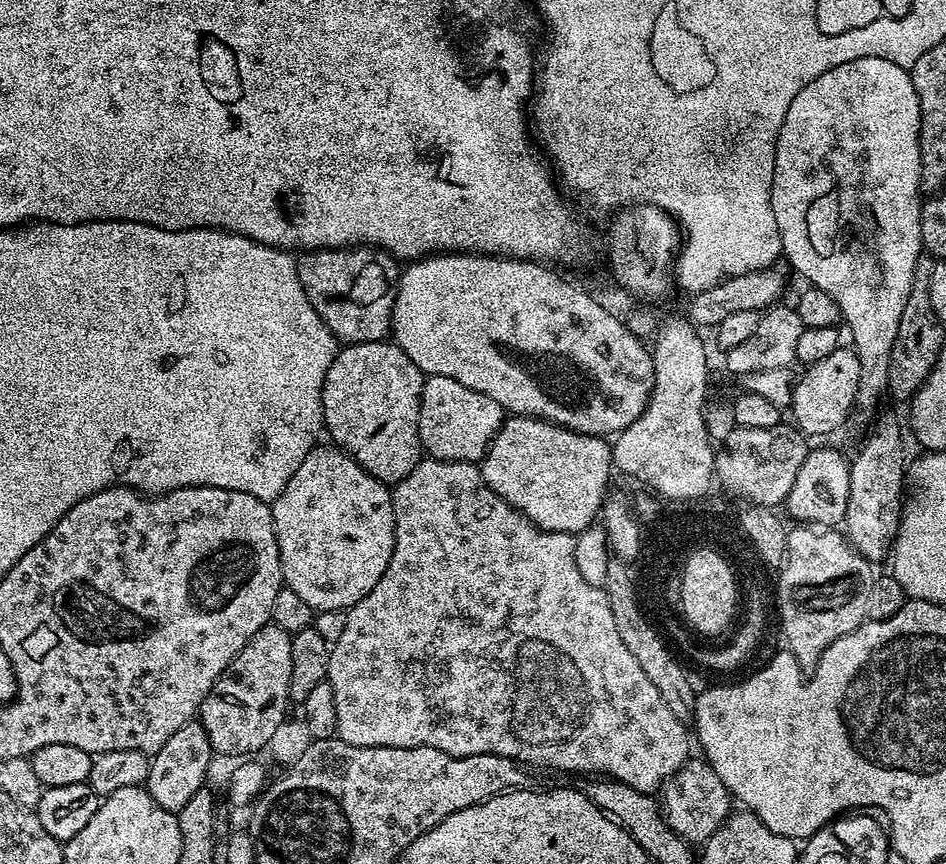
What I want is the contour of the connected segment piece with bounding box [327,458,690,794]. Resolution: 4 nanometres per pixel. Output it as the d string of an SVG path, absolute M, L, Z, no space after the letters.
M424 458L424 459L421 459L421 461L420 461L420 463L418 463L418 464L416 464L416 465L415 465L415 466L414 466L414 470L410 470L410 474L406 474L406 478L402 478L402 479L401 479L401 480L400 480L400 483L399 483L399 484L397 484L397 485L395 485L395 487L393 487L393 488L392 488L392 489L391 489L391 494L392 494L392 505L393 505L393 506L394 506L394 522L395 522L395 523L396 523L396 541L395 541L395 542L394 542L394 554L390 554L390 566L386 566L386 574L382 574L382 578L381 578L381 579L380 579L380 581L379 581L379 582L378 582L378 586L374 586L374 590L370 590L370 594L366 594L366 598L362 598L362 599L361 599L361 600L359 600L359 602L357 602L357 604L356 604L356 605L355 605L355 606L353 606L353 608L349 608L349 609L347 609L347 613L348 613L348 617L347 617L347 618L346 618L346 630L345 630L345 631L344 631L344 632L343 632L343 634L342 634L342 638L338 638L338 642L337 642L337 643L336 643L336 644L334 644L334 645L331 645L331 648L330 648L330 651L329 651L329 653L328 653L328 679L327 679L327 683L329 683L329 684L332 684L332 685L333 685L333 686L334 686L334 700L335 700L335 705L336 705L336 706L338 706L338 726L337 726L337 727L336 727L336 730L337 730L337 733L338 733L338 736L339 736L339 739L342 739L342 740L344 740L344 741L346 741L346 743L348 743L348 744L353 744L353 745L354 745L354 746L370 746L370 747L371 747L371 748L433 748L433 749L434 749L434 750L442 750L442 751L443 751L443 752L445 752L445 753L446 753L446 754L450 754L450 755L451 755L451 756L473 756L473 755L474 755L474 754L494 754L494 755L495 755L495 756L504 756L504 757L506 757L506 759L507 759L507 760L514 760L514 761L516 761L516 763L517 763L517 764L519 764L519 765L521 765L521 766L527 766L527 767L528 767L528 768L529 768L529 769L532 769L532 768L553 768L553 770L554 770L554 771L556 771L556 772L588 772L588 773L584 773L584 774L591 774L591 775L592 775L592 776L593 776L593 777L596 777L596 778L607 778L607 779L610 779L610 780L616 780L616 781L617 781L617 782L618 782L618 783L622 783L622 784L625 784L625 785L626 785L626 786L630 786L630 787L631 787L631 788L633 788L633 789L634 789L634 790L635 790L635 792L638 792L638 793L641 793L641 794L652 794L652 791L654 791L654 790L655 790L655 788L656 788L656 791L657 791L657 789L659 789L659 788L660 788L660 787L661 787L661 785L663 785L663 783L664 783L664 781L665 781L665 780L668 780L668 779L669 779L669 778L670 778L670 777L672 777L672 775L674 775L674 774L675 774L675 773L676 773L676 771L678 771L678 769L679 769L679 768L680 768L680 767L681 767L681 766L683 766L683 764L685 764L685 763L686 763L686 761L687 761L687 760L688 760L688 759L689 759L689 756L690 756L690 753L688 753L688 732L687 732L687 730L688 730L688 728L687 728L687 727L686 727L686 726L685 726L685 723L683 723L683 722L680 722L680 721L678 721L678 720L677 720L677 718L675 718L675 716L674 716L674 714L672 714L672 713L671 713L671 712L670 712L670 708L668 708L668 706L666 706L666 702L664 702L664 701L663 701L663 700L662 700L662 696L660 696L660 694L659 694L659 692L658 692L658 690L656 690L656 689L655 689L655 688L654 688L654 684L653 684L653 682L650 682L650 680L649 680L649 678L646 678L646 673L645 673L645 671L643 671L643 670L642 670L642 668L641 668L641 666L639 666L639 664L638 664L638 661L637 661L637 659L635 659L635 658L634 658L634 655L632 655L632 654L630 654L630 652L629 652L629 651L628 651L628 650L627 650L627 648L626 648L626 645L625 645L625 643L624 643L624 642L622 642L622 639L621 639L621 635L619 635L619 634L618 634L618 629L617 629L617 627L616 627L616 625L615 625L615 624L614 624L614 615L613 615L613 611L612 611L612 609L611 609L611 606L610 606L610 602L609 602L609 601L608 601L608 592L607 592L607 591L605 591L605 589L604 589L604 588L599 588L599 587L598 587L598 586L590 586L590 582L586 582L586 578L582 578L582 574L578 574L578 566L577 566L577 564L575 564L575 562L574 562L574 546L575 546L575 545L576 545L576 538L575 538L575 535L573 535L573 533L570 533L570 532L545 532L545 531L544 531L544 529L542 529L542 528L537 528L537 527L536 527L536 525L534 525L534 524L532 524L532 523L530 523L530 522L529 522L529 521L528 521L528 519L526 519L526 518L525 518L525 517L524 517L524 515L523 515L523 514L521 514L521 513L520 513L520 512L517 512L517 511L516 511L516 509L515 509L515 508L512 508L512 507L510 507L510 505L508 505L508 503L507 503L507 502L505 502L505 501L504 501L504 499L502 499L502 497L500 497L500 496L499 496L499 495L498 495L498 494L494 494L494 490L493 490L493 489L492 489L492 488L491 488L491 486L490 486L490 485L488 485L488 484L487 484L487 483L486 483L486 481L484 481L484 475L483 475L483 474L482 474L482 473L481 473L481 472L480 472L480 469L479 469L479 467L477 467L477 465L476 465L476 464L463 464L463 463L462 463L462 462L454 462L454 461L453 461L453 460L433 460L433 459L431 459L431 458Z

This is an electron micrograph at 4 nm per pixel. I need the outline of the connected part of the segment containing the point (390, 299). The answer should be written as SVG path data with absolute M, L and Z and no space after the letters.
M371 246L308 250L301 256L304 257L301 260L297 259L295 266L298 278L306 290L306 298L310 302L310 306L314 306L318 318L322 318L322 322L331 330L337 341L343 342L345 345L365 344L384 340L391 333L392 311L397 290L394 277L398 272L398 264L393 257L389 256L387 252Z

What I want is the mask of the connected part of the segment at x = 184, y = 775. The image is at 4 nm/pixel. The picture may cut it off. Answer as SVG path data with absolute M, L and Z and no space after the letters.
M189 722L183 724L151 757L152 765L148 771L146 791L151 794L152 801L162 806L173 814L179 813L186 802L194 797L194 794L205 787L204 779L208 776L208 767L212 764L214 753L212 744L208 741L208 735L203 724Z

